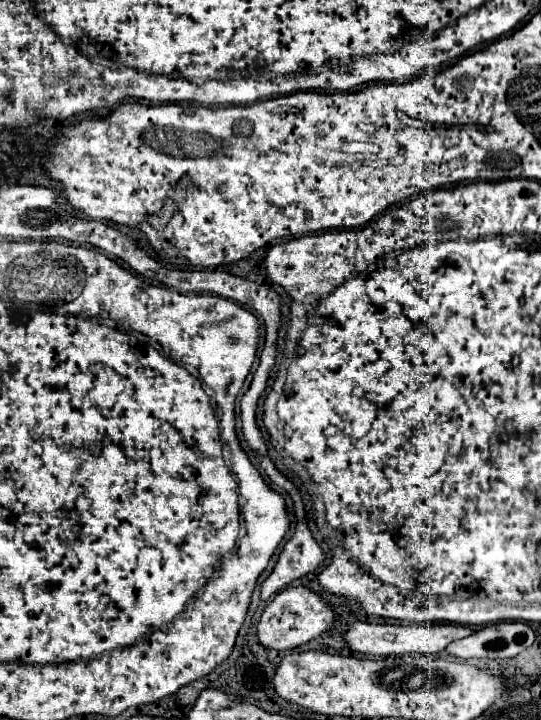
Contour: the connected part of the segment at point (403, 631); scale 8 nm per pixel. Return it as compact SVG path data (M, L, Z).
M353 622L343 634L345 644L359 654L367 656L393 656L393 654L439 654L453 640L465 638L473 632L463 624L369 624Z

